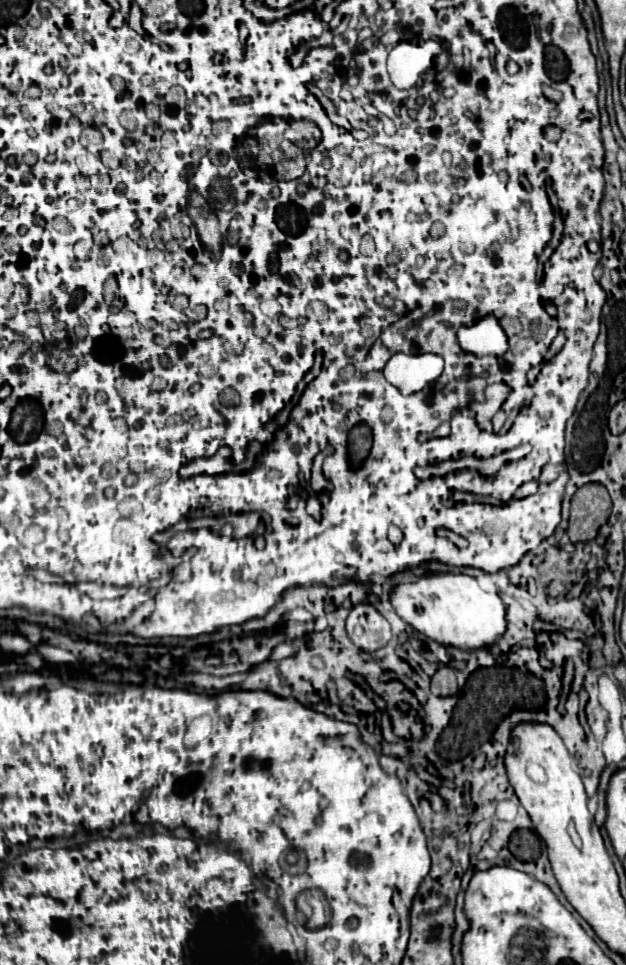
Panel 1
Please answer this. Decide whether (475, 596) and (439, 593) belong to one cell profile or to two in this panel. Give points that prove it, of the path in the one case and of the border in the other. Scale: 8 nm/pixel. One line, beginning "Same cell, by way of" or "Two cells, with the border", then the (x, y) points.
Same cell, by way of (457, 593)

